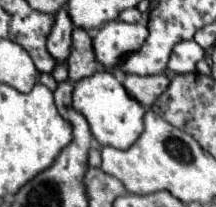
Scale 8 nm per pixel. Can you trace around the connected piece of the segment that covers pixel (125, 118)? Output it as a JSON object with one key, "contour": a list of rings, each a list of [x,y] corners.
{"contour":[[[96,72],[88,78],[82,78],[74,84],[74,96],[72,96],[72,106],[84,114],[84,118],[90,124],[90,130],[94,134],[94,138],[102,144],[102,146],[112,146],[112,148],[120,148],[126,150],[128,146],[132,146],[138,136],[144,130],[144,112],[146,108],[132,98],[126,88],[120,84],[120,80],[114,76],[114,72]]]}

